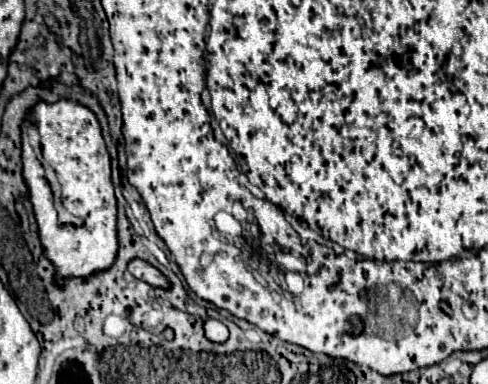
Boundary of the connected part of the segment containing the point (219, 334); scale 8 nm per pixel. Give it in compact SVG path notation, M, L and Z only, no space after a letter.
M206 318L206 320L204 320L204 336L206 336L210 342L222 344L222 342L228 340L228 328L226 328L220 320Z

